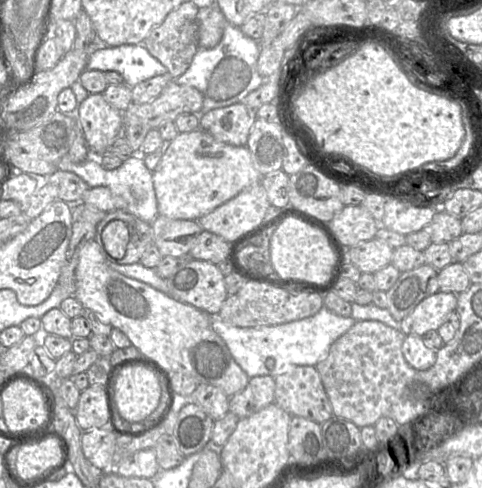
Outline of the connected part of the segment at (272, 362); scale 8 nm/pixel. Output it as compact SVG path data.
M323 306L313 316L285 324L262 327L236 327L212 317L212 328L223 339L232 357L249 378L286 373L297 366L316 366L324 360L332 344L345 334L357 321L343 317Z

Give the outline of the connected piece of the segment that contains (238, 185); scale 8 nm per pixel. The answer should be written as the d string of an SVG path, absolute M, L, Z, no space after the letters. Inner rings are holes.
M201 128L178 133L170 143L165 143L163 156L152 172L158 215L170 219L198 220L242 190L259 184L262 177L254 168L246 146L219 142Z

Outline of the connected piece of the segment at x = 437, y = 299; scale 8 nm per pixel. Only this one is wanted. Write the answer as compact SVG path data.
M441 292L423 299L414 310L400 322L404 335L423 336L429 331L438 330L448 315L456 310L457 295Z

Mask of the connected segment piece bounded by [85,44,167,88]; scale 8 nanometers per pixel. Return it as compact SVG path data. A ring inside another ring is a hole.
M142 44L103 46L89 55L85 70L115 71L130 88L167 72Z

